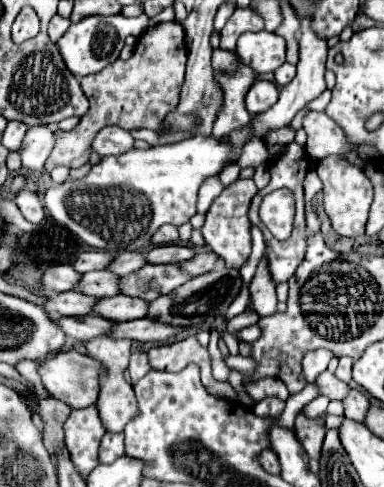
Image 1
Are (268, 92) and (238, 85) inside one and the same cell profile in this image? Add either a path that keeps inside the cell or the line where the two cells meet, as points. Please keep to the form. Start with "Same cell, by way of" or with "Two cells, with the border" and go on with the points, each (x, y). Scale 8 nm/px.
Two cells, with the border (253, 116), (246, 109), (245, 96), (252, 83), (257, 81), (257, 79)

